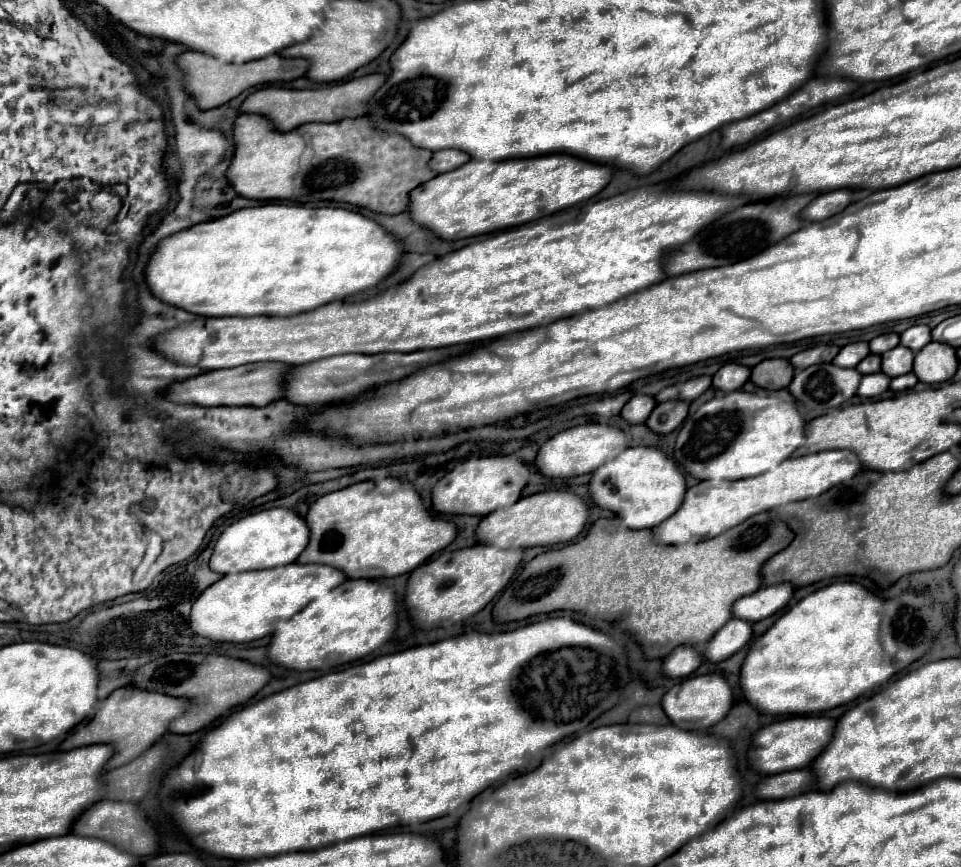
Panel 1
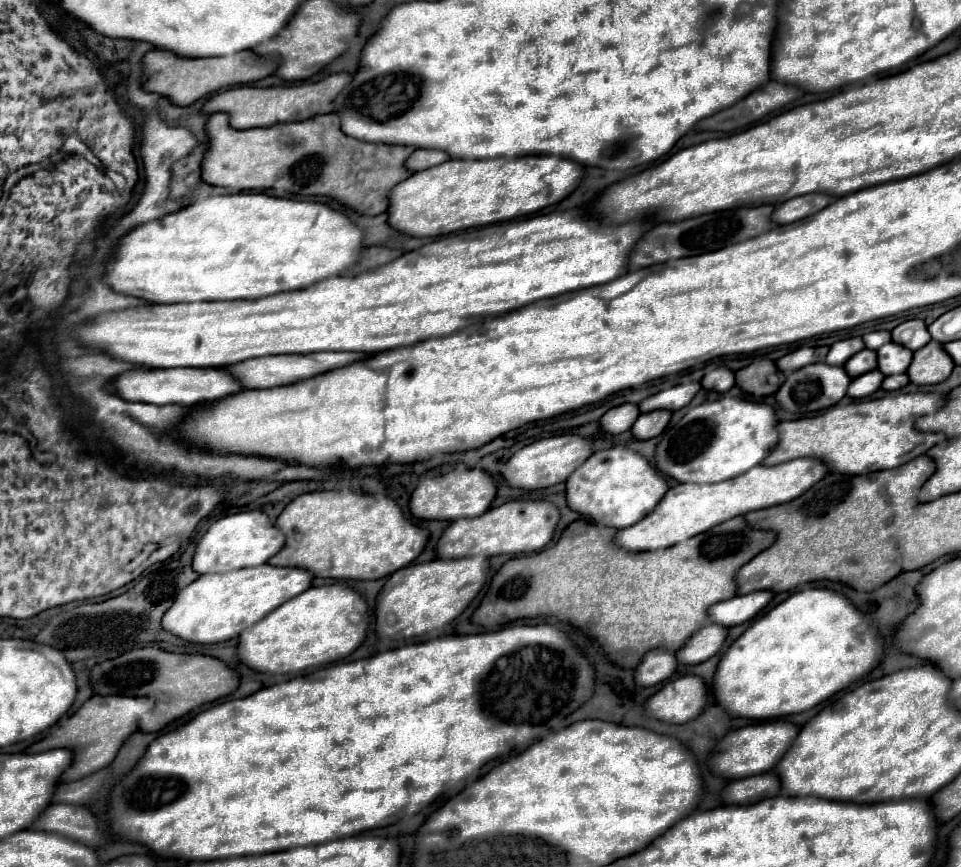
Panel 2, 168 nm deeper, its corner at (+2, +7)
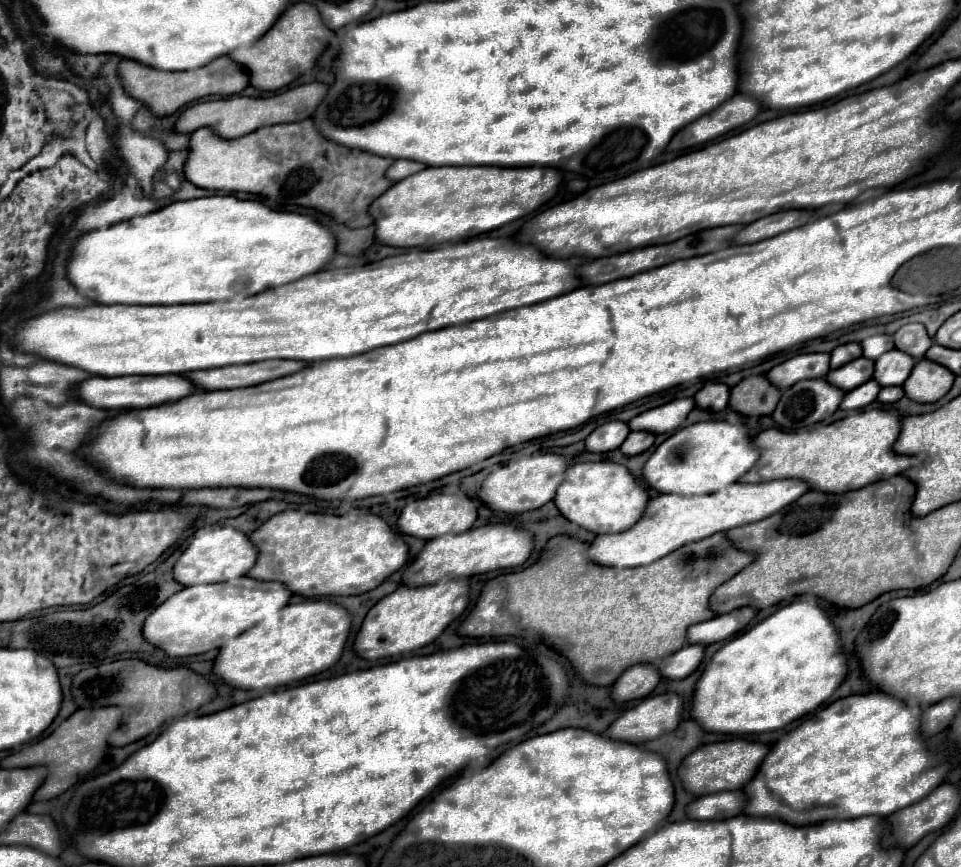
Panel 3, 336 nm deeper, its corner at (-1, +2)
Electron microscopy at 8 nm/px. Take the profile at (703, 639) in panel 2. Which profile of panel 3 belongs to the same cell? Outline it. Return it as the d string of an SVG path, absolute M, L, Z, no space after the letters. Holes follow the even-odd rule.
M684 646L676 654L664 658L658 672L662 678L670 678L670 680L686 678L698 668L702 656L704 656L704 646Z

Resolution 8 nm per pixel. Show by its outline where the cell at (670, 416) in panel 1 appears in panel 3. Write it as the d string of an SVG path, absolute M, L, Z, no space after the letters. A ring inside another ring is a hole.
M630 432L628 438L622 442L620 450L626 456L636 456L646 452L650 446L654 444L654 434L646 434L646 432Z

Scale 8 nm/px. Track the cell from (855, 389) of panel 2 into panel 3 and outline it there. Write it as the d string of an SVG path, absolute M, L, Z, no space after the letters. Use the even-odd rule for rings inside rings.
M868 380L868 382L864 382L864 386L858 386L856 390L846 392L842 402L840 402L840 408L842 410L860 410L860 408L866 408L868 404L872 404L876 400L878 392L880 392L878 382Z

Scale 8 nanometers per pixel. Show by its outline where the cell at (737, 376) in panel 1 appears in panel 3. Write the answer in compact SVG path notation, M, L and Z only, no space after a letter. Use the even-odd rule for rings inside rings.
M706 382L694 396L696 408L702 410L712 410L712 412L720 412L728 406L728 398L730 398L730 388L722 382Z

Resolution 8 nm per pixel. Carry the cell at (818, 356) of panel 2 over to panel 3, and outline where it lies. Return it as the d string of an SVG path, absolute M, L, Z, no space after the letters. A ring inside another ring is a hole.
M798 354L774 366L766 378L774 382L776 388L786 390L804 378L824 378L830 372L828 362L830 354Z

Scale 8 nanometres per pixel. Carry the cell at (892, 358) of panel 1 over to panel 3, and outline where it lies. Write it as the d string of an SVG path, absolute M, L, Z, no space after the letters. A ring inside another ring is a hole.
M890 350L886 354L882 354L874 366L874 380L880 386L902 386L904 380L910 376L912 368L914 368L916 360L900 350Z

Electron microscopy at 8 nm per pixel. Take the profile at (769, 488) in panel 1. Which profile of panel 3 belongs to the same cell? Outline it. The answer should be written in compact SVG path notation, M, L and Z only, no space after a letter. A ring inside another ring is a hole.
M772 480L760 484L740 484L734 482L724 490L704 496L678 496L678 494L660 494L652 498L636 526L618 532L596 536L588 548L592 562L612 568L636 568L652 564L658 558L664 558L672 550L678 550L684 544L698 542L718 532L728 532L736 526L764 520L784 506L800 498L808 486L802 480Z

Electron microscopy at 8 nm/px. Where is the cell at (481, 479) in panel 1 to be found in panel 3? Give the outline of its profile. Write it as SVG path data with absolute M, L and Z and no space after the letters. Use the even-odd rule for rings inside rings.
M434 492L426 498L412 500L404 506L404 510L398 518L398 530L400 530L400 534L406 534L406 536L432 540L432 538L438 538L444 534L460 534L464 530L470 530L476 516L478 516L476 504L468 496L464 496L460 492L452 492L452 494Z

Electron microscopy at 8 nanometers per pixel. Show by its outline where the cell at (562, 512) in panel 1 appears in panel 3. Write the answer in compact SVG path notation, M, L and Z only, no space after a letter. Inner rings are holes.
M488 524L482 528L472 528L464 534L434 538L428 540L426 546L418 552L418 556L410 562L410 566L402 574L404 586L428 586L454 578L470 578L476 574L486 574L492 570L516 568L522 566L532 552L532 534L526 530L518 530L506 524Z

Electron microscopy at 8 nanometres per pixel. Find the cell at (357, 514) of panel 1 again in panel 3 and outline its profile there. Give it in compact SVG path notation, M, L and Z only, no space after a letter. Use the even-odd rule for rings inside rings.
M286 510L268 518L252 534L258 558L248 578L284 582L292 594L304 598L356 596L374 590L408 562L408 546L400 534L374 514L346 516Z

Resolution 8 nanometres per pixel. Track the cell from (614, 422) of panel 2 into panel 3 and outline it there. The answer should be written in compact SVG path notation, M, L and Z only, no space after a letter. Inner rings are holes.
M612 420L606 422L602 426L598 426L586 440L586 450L588 452L610 452L620 448L620 444L624 442L624 438L630 434L628 424L620 422L620 420Z

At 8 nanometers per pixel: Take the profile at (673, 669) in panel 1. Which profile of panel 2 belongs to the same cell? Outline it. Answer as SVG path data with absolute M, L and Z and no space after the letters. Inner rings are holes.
M667 649L649 651L635 671L635 683L643 687L657 685L669 679L677 669L677 655Z

